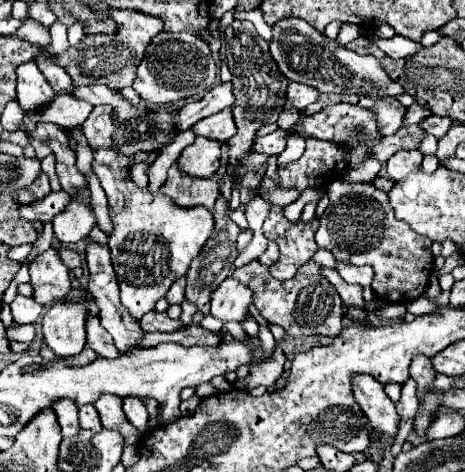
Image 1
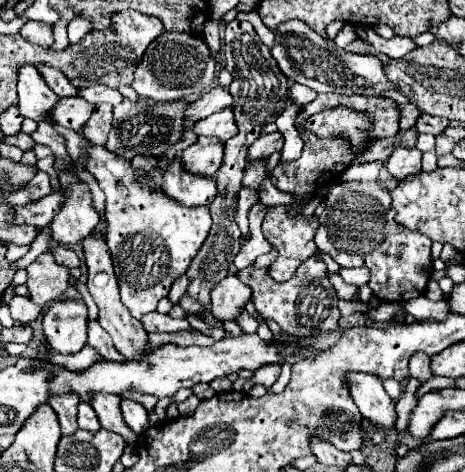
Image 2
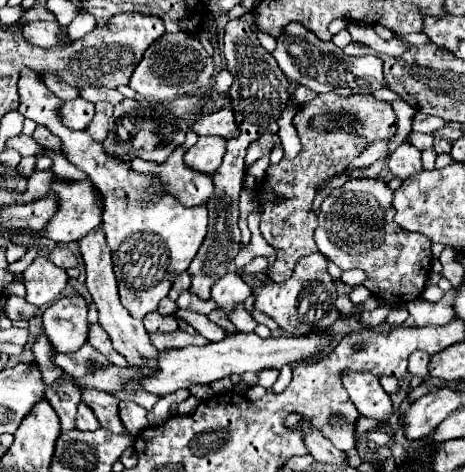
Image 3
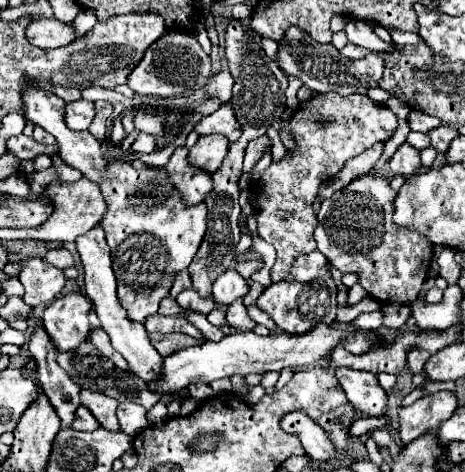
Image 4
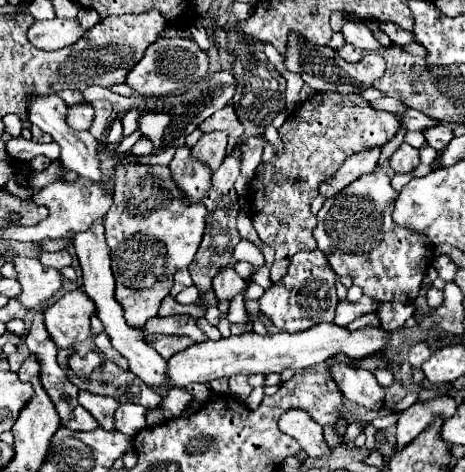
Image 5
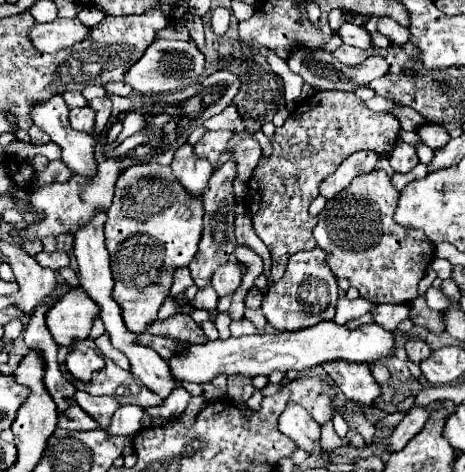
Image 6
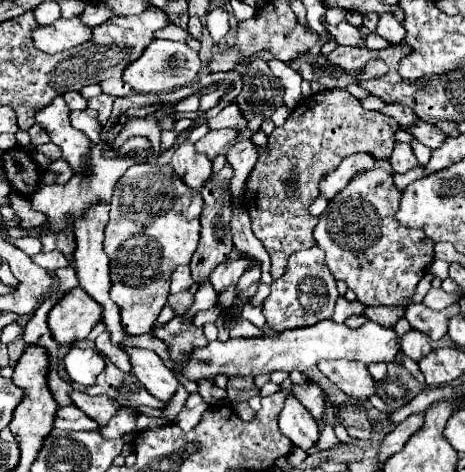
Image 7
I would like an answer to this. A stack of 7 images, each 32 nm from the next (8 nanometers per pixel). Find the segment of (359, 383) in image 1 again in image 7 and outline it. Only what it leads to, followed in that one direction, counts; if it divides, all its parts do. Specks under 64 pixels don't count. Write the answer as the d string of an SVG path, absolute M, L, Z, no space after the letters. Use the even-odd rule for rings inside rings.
M320 360L316 366L332 384L336 384L350 398L364 402L368 396L376 392L376 382L372 380L366 366L360 362Z

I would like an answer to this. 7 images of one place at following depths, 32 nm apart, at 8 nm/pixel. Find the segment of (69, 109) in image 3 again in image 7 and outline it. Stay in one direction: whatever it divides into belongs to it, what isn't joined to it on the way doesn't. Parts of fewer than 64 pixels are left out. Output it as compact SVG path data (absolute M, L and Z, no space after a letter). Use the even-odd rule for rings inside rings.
M72 110L70 114L70 120L72 120L72 126L80 132L84 132L92 144L98 144L100 142L100 122L98 122L98 112L96 110Z

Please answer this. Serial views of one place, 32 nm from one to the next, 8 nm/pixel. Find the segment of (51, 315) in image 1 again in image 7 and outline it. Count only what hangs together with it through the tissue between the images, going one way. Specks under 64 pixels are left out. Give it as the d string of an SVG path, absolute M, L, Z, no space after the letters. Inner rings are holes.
M82 288L64 294L48 314L48 326L58 344L84 340L98 322L102 322L102 308Z

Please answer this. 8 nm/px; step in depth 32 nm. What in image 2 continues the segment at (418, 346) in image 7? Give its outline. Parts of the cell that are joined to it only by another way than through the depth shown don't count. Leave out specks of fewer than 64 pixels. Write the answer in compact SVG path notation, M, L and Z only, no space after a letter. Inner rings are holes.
M416 352L412 358L410 358L410 376L418 378L420 382L426 382L428 378L432 378L432 370L430 370L430 356L424 354L424 352Z

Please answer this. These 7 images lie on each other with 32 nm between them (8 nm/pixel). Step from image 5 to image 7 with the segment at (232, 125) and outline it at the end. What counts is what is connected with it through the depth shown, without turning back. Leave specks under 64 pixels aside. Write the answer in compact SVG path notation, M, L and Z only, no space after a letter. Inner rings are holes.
M230 104L218 116L210 118L208 126L210 126L210 130L218 130L218 128L238 128L238 130L242 130L242 128L248 126L248 122L242 116L240 108L236 104Z

